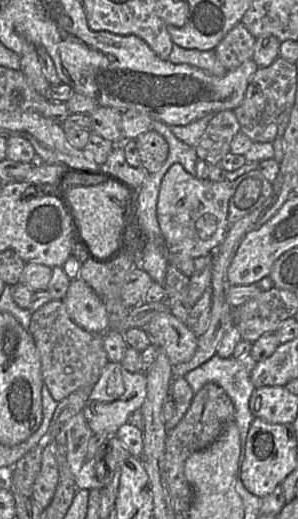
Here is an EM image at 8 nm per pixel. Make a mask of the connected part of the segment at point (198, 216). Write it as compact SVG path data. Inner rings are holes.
M178 163L168 169L161 181L156 207L158 225L168 252L189 258L215 254L229 229L227 214L230 188L228 182L207 181L193 176Z

